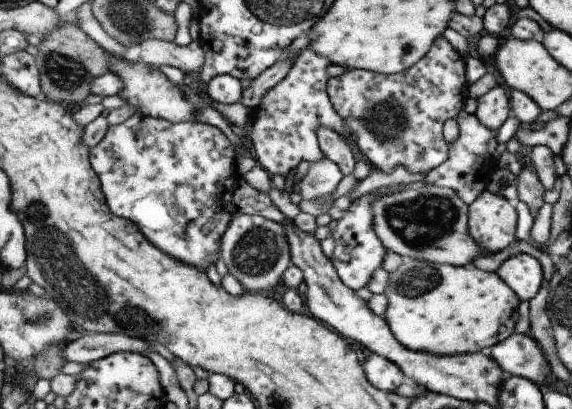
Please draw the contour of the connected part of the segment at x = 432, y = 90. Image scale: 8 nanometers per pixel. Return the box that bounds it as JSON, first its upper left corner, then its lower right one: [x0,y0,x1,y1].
[329,36,468,175]

